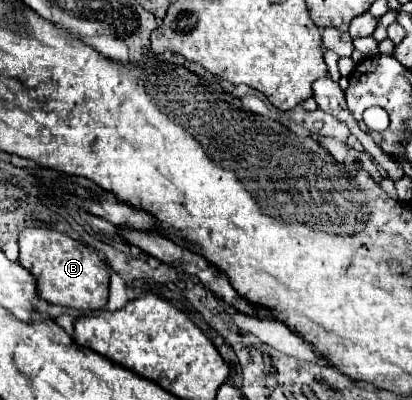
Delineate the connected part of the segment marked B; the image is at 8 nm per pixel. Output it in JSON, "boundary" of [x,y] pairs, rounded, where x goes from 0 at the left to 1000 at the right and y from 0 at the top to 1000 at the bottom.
{"boundary":[[[92,565],[53,575],[44,605],[49,605],[44,655],[83,690],[87,725],[117,760],[141,760],[199,780],[223,780],[257,765],[267,675],[223,620],[194,610],[189,600],[175,600],[150,580]]]}

